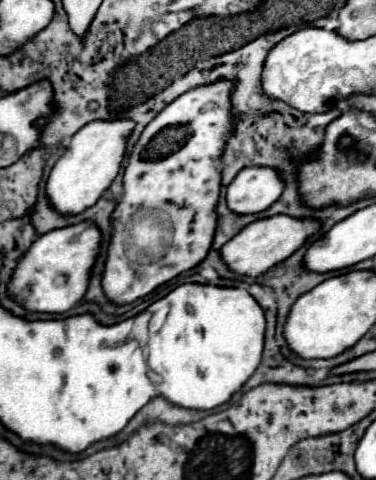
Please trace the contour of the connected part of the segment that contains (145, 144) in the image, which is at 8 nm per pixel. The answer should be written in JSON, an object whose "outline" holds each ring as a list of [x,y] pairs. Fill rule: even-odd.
{"outline":[[[218,79],[190,89],[166,105],[142,131],[124,171],[124,199],[112,213],[114,237],[102,277],[102,287],[110,301],[118,305],[132,303],[182,271],[192,269],[208,255],[218,225],[216,205],[222,187],[218,163],[234,133],[234,115],[230,111],[234,89],[236,79]],[[140,209],[162,211],[170,217],[174,227],[174,237],[166,255],[148,265],[130,261],[124,249],[126,223]]]}

